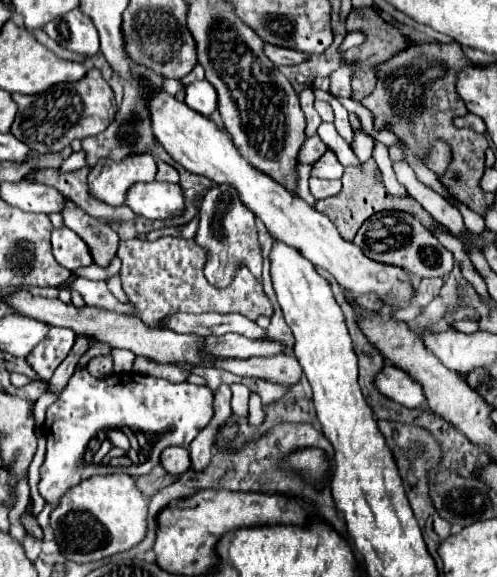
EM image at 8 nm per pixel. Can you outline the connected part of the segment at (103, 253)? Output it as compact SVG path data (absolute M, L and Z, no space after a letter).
M66 202L62 216L64 224L88 244L94 264L108 266L118 250L118 234L106 222L82 212L74 202Z

